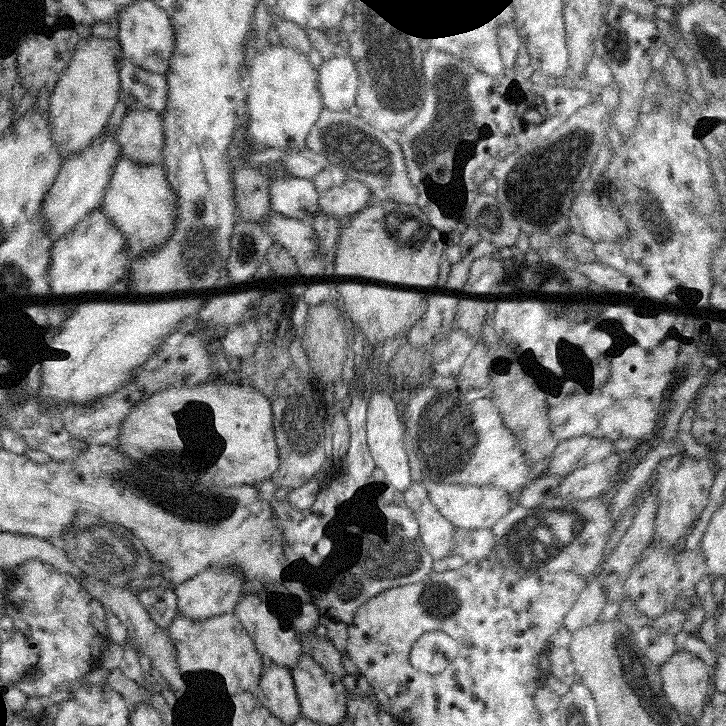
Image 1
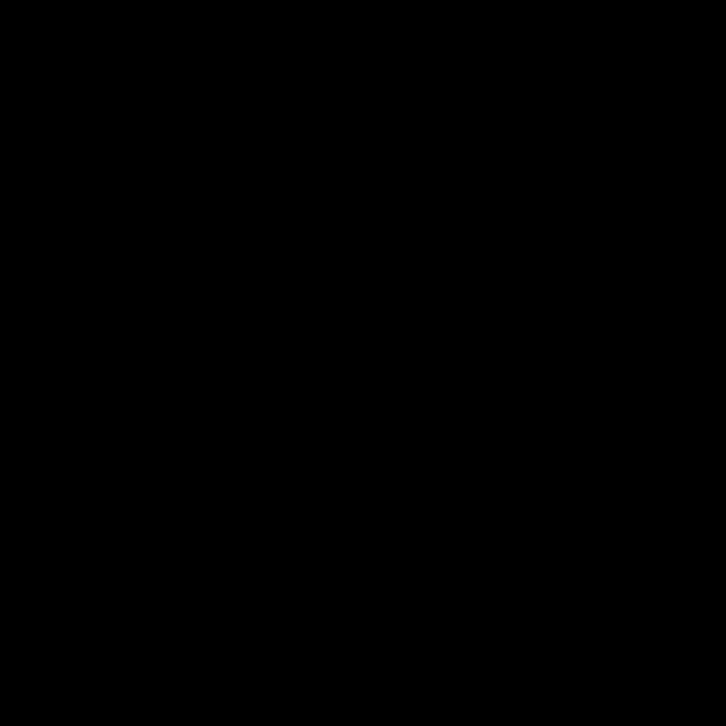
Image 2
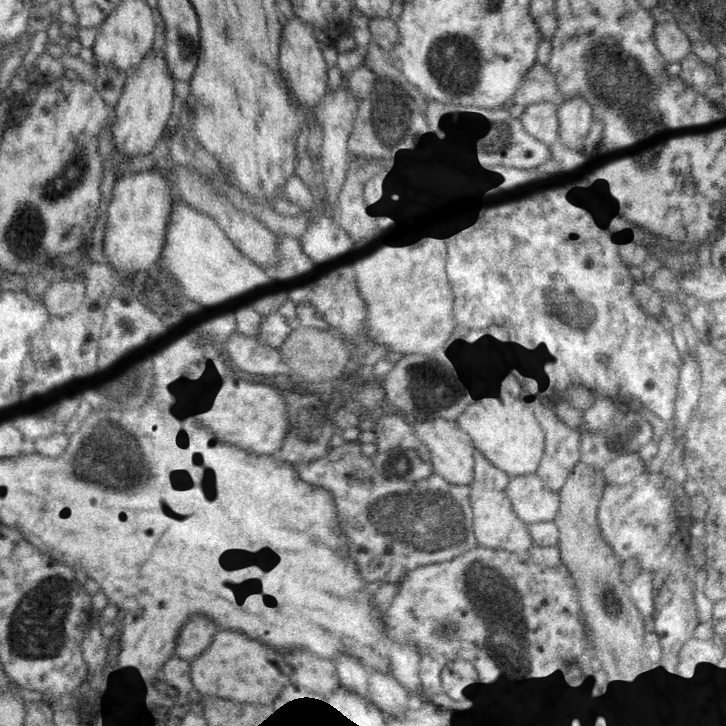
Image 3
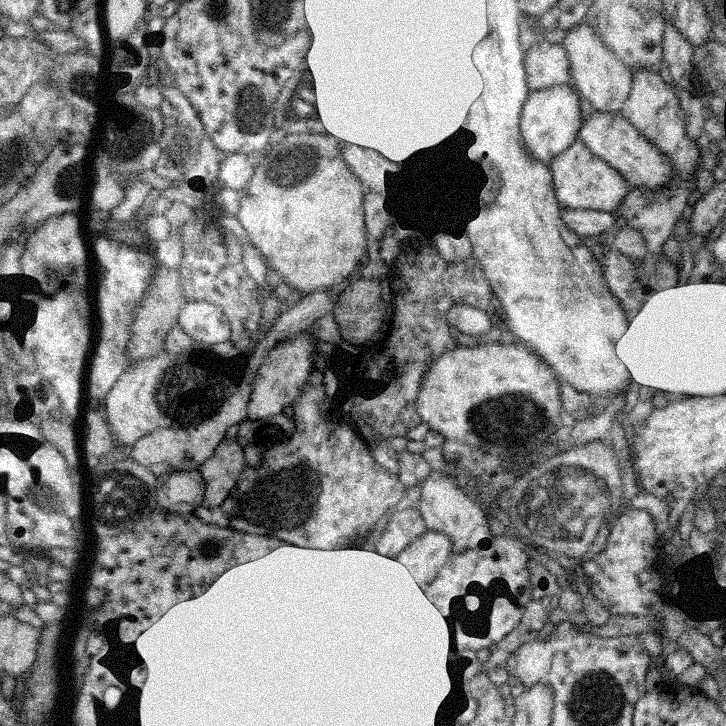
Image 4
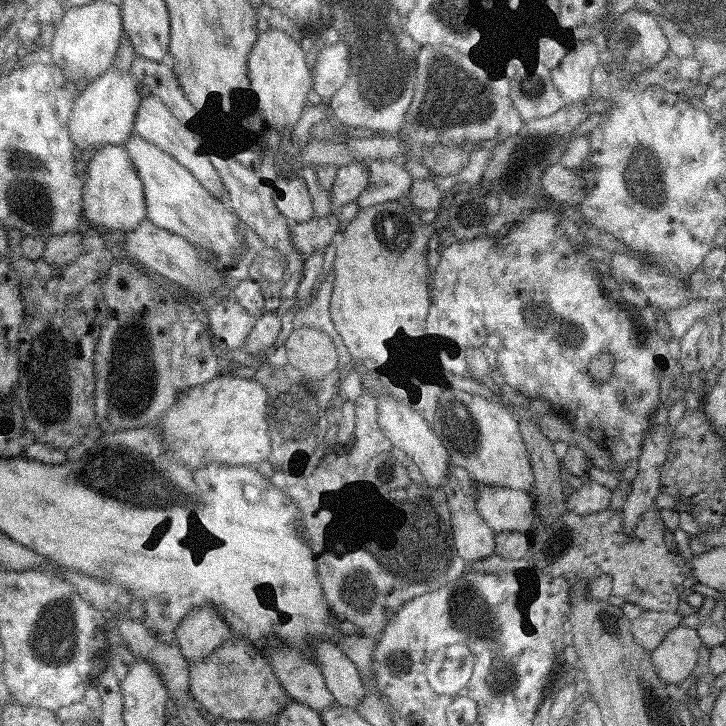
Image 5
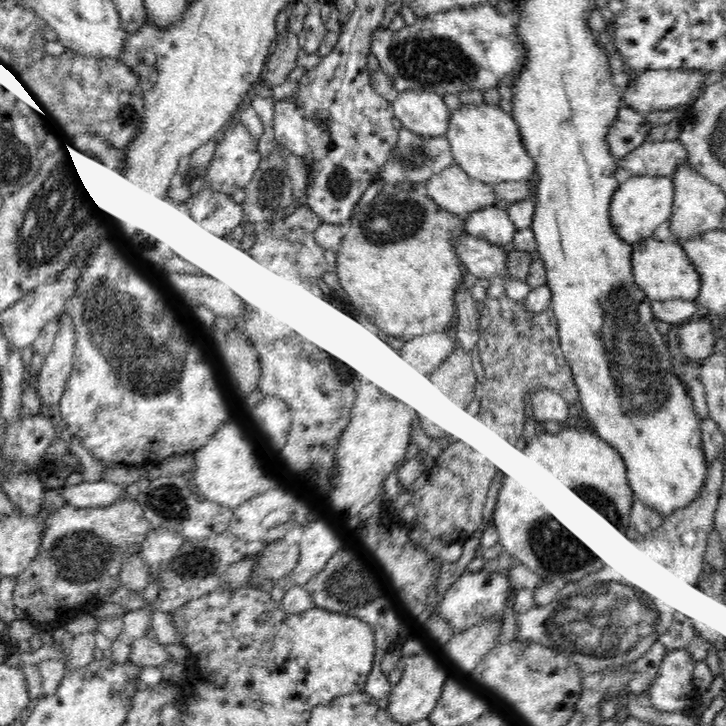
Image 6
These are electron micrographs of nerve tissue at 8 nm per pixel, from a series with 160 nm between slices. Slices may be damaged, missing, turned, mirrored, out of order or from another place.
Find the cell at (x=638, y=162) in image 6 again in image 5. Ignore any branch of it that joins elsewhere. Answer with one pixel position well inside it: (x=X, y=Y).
(x=158, y=125)

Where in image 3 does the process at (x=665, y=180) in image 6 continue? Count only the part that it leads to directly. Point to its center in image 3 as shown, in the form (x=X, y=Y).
(x=210, y=271)

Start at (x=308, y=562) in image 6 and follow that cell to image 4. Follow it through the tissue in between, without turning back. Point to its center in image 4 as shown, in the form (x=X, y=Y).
(x=220, y=470)

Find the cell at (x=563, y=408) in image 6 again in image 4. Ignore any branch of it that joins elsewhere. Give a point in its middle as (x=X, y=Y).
(x=472, y=322)

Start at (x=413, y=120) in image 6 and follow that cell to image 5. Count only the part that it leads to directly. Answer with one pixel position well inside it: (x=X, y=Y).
(x=329, y=75)

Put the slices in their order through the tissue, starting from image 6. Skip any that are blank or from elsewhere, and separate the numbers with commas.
6, 4, 1, 5, 3

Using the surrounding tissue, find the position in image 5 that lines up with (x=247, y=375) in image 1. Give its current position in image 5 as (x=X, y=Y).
(x=231, y=375)

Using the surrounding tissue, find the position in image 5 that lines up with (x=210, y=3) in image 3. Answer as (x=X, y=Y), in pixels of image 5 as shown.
(x=191, y=0)

